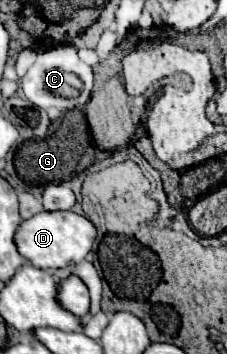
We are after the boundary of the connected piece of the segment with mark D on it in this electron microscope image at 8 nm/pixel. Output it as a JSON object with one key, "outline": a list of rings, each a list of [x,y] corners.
{"outline":[[[42,211],[28,221],[22,221],[22,225],[16,231],[16,247],[18,251],[40,269],[60,269],[74,263],[84,261],[84,257],[90,253],[96,239],[96,227],[94,223],[78,215],[74,211]]]}

